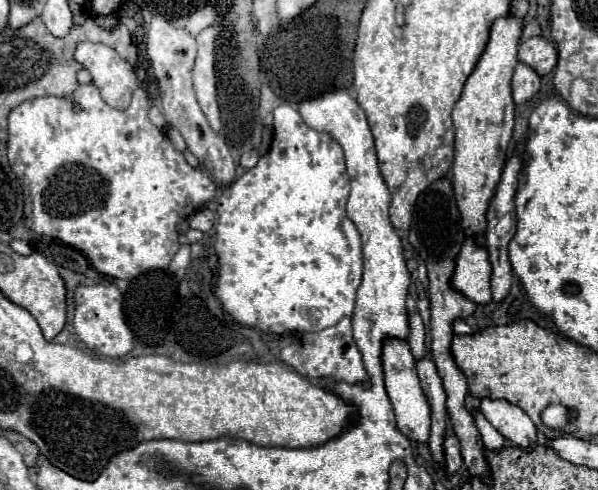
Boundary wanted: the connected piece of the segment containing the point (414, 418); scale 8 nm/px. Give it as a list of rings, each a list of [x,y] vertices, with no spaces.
[[[386,340],[384,352],[382,352],[382,364],[384,364],[384,378],[386,378],[386,392],[392,400],[394,412],[396,412],[396,424],[402,434],[406,434],[410,440],[426,442],[430,436],[430,406],[426,402],[426,396],[422,392],[422,386],[418,382],[416,374],[416,362],[412,358],[410,346],[404,340]]]

